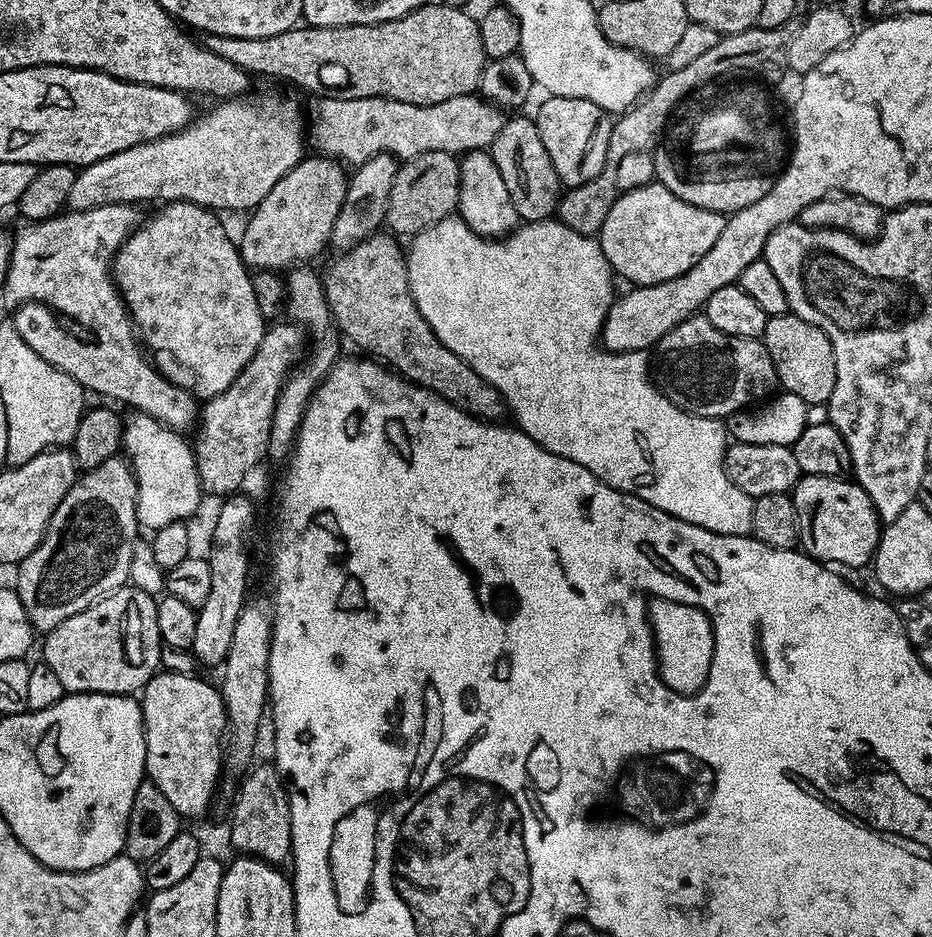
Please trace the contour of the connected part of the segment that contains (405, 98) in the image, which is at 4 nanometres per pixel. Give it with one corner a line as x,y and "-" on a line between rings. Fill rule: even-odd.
426,2
421,8
416,8
410,14
406,14
402,18
394,18
390,22
382,22
381,24
359,24
358,26
338,26
337,28
313,28
311,26
297,26
286,30
282,34
274,34
270,38
234,38
233,36
219,36
218,34
207,34
203,37
202,43
214,54
218,54
218,58
226,58
226,62
234,62
234,66
238,66
243,72
256,76
273,76
276,80
289,80
292,84
297,84
300,88
305,88
308,92
316,92
317,97
329,96
330,98
346,98
353,100
354,98
374,98
381,96
387,100
397,100
398,102
406,102
407,104
417,104
418,106
430,106
438,102
446,102
446,98
458,98
459,96
471,96
479,89
480,79
482,78
482,70
486,63
486,57
482,50
482,34
480,26
475,15
464,12
463,7
455,8
446,2
440,4
432,4

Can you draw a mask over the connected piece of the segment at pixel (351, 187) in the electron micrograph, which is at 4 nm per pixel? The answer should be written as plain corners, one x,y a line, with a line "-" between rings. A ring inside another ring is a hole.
383,152
374,154
374,158
366,158
366,162
357,164
351,169
346,199
342,202
342,210
338,210
338,218
334,218
331,247
336,247
336,250
353,248
358,246
358,242
377,235
385,227
388,218
390,190
394,190
397,167
396,157
388,152

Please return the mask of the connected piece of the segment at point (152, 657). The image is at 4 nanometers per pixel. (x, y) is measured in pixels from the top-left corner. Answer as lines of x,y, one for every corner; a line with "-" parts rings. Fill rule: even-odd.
125,586
114,590
109,596
96,600
86,610
58,622
43,637
43,663
54,670
54,674
62,681
65,693
93,692
94,694
110,694
111,696
127,696
143,689
151,676
160,668
161,642
158,634
158,614
156,600
142,590

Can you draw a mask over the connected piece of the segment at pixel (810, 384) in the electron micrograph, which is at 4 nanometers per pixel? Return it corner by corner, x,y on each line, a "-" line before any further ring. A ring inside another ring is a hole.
785,314
768,318
762,339
766,354
770,354
770,362
774,362
779,387
790,394
798,394
798,398
808,405
827,404
830,394
834,394
836,381
834,346
830,346
830,338
826,338
818,326

